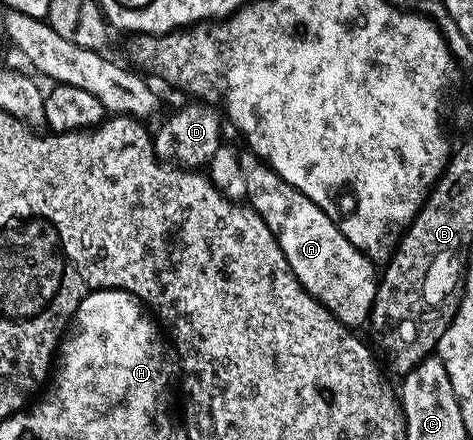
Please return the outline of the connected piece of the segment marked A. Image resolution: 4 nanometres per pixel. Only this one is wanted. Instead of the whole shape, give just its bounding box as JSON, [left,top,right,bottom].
[241,152,379,328]

